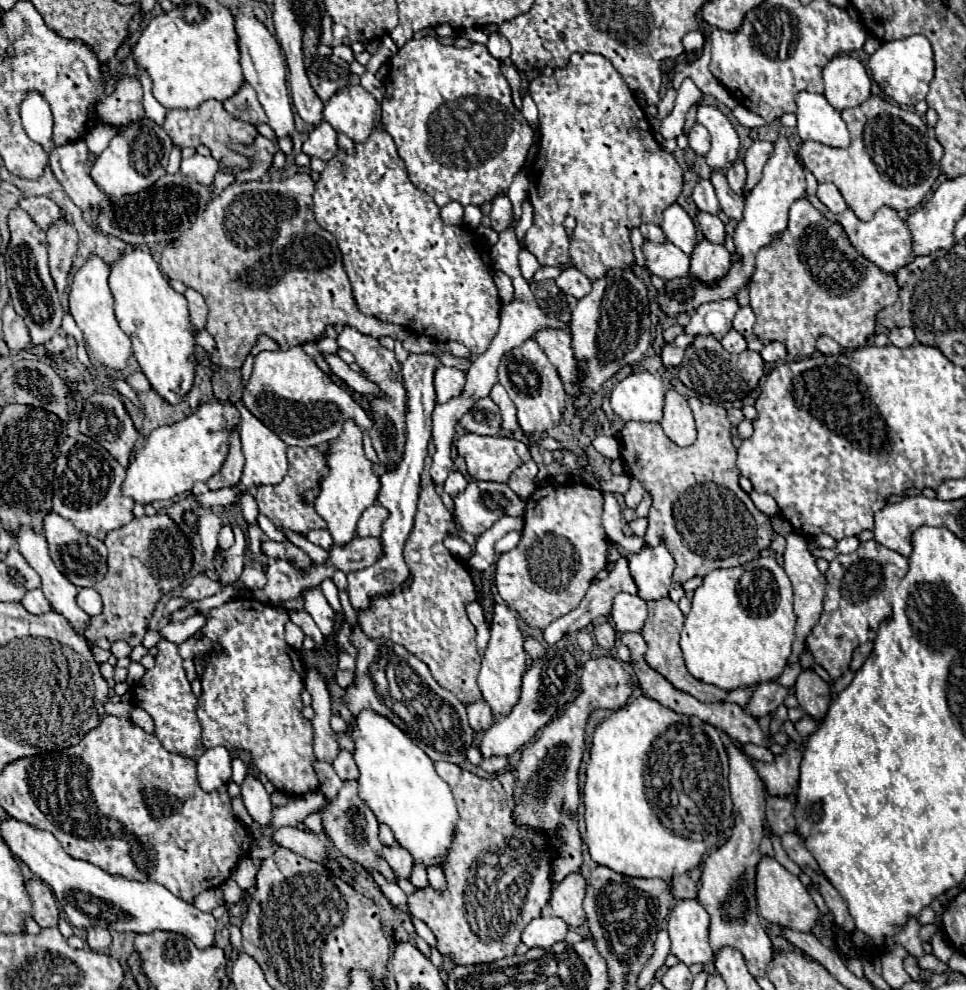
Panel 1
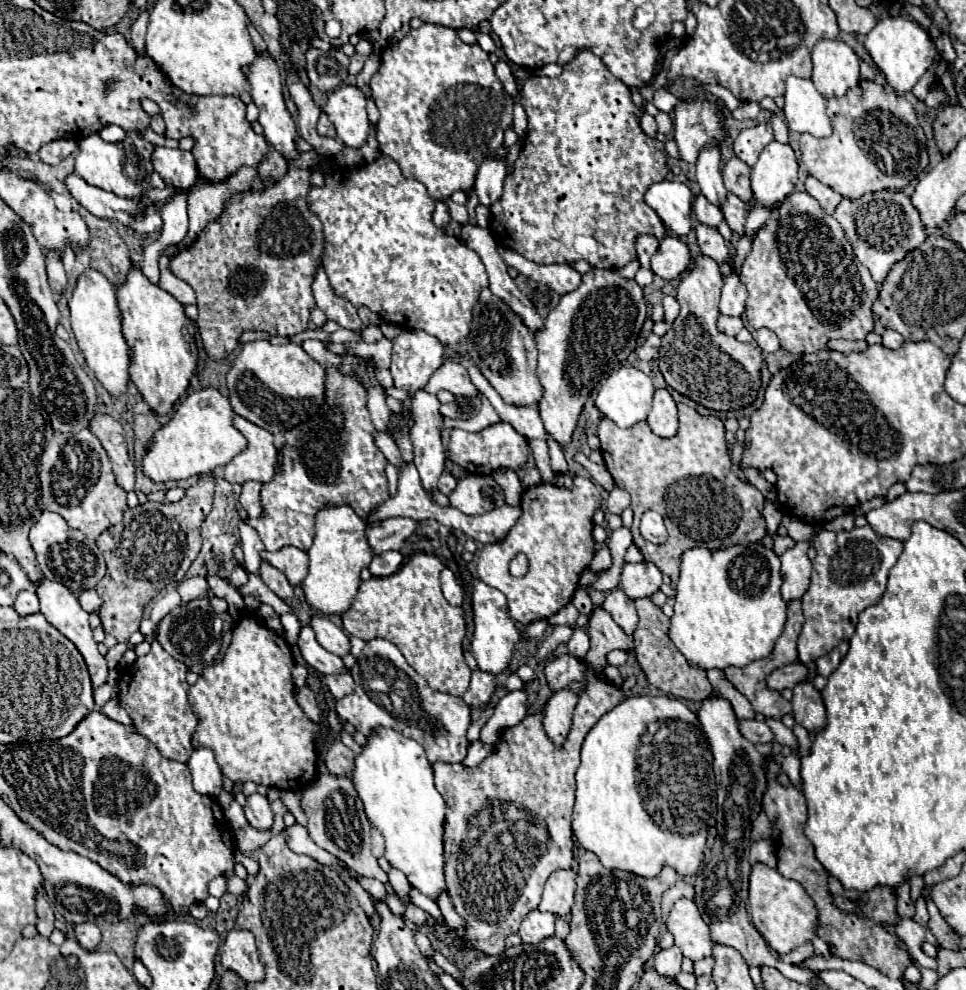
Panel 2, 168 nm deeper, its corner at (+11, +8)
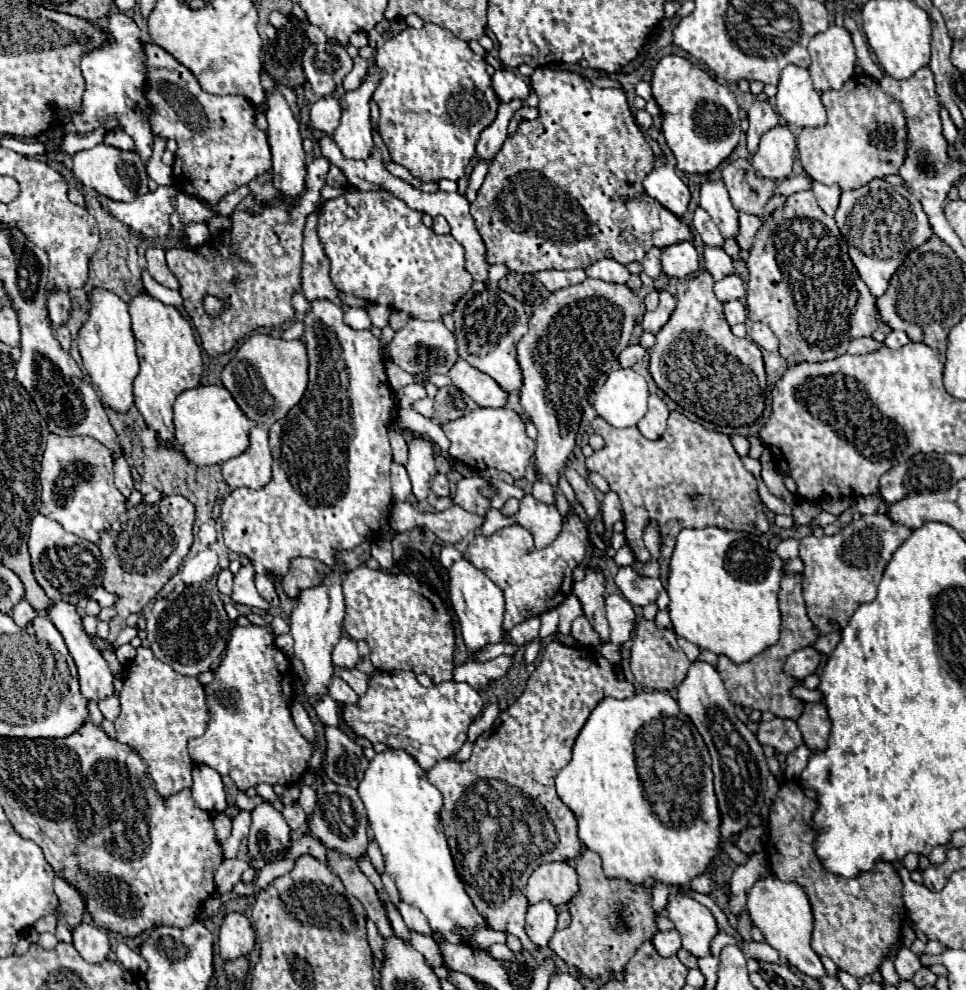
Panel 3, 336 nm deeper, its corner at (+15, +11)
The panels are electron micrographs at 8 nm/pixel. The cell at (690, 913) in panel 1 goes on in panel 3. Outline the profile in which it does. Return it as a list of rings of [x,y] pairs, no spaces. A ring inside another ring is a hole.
[[[684,893],[670,895],[666,911],[674,929],[682,937],[682,947],[694,957],[708,957],[710,941],[718,933],[712,913]]]

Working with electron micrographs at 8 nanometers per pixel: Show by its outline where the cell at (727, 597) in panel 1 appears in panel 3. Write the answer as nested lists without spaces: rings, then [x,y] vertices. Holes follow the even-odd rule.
[[[718,527],[682,529],[670,561],[670,619],[678,637],[694,643],[698,649],[708,649],[716,655],[726,655],[734,663],[746,663],[764,649],[772,647],[780,637],[778,591],[782,579],[782,559],[768,547],[766,537],[724,531]]]

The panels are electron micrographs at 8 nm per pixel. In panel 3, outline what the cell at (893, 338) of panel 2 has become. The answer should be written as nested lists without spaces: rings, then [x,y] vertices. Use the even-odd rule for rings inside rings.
[[[890,331],[890,333],[886,335],[884,345],[888,345],[890,349],[898,349],[898,347],[906,345],[908,341],[910,341],[910,339],[908,339],[908,335],[906,335],[904,331]]]

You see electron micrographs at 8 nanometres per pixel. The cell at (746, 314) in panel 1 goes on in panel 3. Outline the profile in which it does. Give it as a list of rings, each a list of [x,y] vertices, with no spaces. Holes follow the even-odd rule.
[[[728,275],[728,277],[720,279],[720,281],[716,281],[714,283],[714,293],[722,303],[746,297],[744,283],[742,283],[742,279],[738,275]]]

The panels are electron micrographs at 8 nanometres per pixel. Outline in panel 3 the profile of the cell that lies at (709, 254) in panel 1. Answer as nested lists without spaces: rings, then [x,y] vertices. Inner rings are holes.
[[[700,271],[692,279],[684,279],[676,287],[676,309],[670,321],[656,333],[656,345],[648,349],[650,353],[650,373],[656,385],[674,399],[686,411],[712,421],[716,425],[750,425],[754,423],[764,411],[764,389],[766,389],[766,375],[760,347],[750,339],[738,339],[732,335],[728,323],[722,315],[722,303],[716,299],[712,291],[714,279],[708,271]]]

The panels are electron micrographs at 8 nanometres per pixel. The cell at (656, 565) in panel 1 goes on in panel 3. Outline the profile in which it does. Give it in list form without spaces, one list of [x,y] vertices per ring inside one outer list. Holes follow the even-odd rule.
[[[620,567],[616,575],[616,585],[632,605],[642,605],[642,607],[656,601],[658,593],[662,591],[660,579],[644,577],[636,573],[632,567]]]

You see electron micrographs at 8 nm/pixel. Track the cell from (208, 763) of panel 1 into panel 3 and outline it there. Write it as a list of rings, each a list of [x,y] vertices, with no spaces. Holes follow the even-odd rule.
[[[198,763],[192,769],[192,779],[192,797],[196,805],[208,813],[222,813],[226,809],[226,795],[218,771]]]

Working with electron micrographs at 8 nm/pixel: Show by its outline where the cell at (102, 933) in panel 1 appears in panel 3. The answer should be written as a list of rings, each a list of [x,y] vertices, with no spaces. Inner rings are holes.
[[[80,923],[76,929],[72,929],[72,937],[74,937],[74,947],[80,953],[80,957],[84,957],[84,961],[102,963],[108,959],[110,953],[108,935],[96,925]]]

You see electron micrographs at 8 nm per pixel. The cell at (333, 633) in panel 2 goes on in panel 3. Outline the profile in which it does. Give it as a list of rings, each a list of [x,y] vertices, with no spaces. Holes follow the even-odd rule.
[[[340,637],[340,641],[334,645],[334,651],[332,651],[334,665],[352,669],[352,667],[356,667],[358,657],[360,655],[358,655],[358,649],[356,649],[356,641],[350,639],[350,637]]]

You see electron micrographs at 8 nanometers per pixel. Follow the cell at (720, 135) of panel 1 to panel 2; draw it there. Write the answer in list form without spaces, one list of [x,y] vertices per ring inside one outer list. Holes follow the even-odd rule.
[[[710,148],[702,150],[696,162],[696,180],[700,186],[702,196],[708,198],[714,206],[722,206],[728,198],[728,190],[724,188],[722,174],[720,174],[720,150]]]

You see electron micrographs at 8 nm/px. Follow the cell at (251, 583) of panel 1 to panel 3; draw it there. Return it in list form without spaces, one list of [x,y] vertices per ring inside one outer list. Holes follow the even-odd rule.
[[[230,569],[220,571],[220,573],[218,573],[218,589],[220,589],[220,593],[230,595],[230,593],[232,593],[232,585],[234,585],[232,581],[234,581],[234,575],[232,575]]]

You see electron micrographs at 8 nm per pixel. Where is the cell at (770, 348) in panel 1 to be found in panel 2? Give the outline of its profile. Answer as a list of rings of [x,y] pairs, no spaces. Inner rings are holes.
[[[760,328],[760,330],[756,330],[756,344],[764,350],[764,352],[776,352],[778,348],[780,348],[780,342],[778,342],[778,336],[772,332],[772,330],[768,330],[768,328]]]

